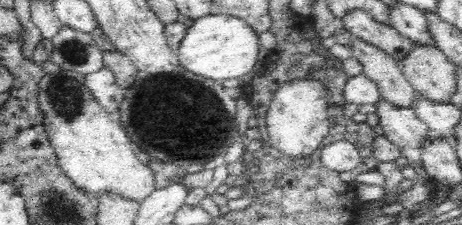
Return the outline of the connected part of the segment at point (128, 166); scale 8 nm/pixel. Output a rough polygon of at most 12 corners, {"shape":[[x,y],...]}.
{"shape":[[44,73],[38,103],[77,187],[139,202],[156,189],[84,74]]}

